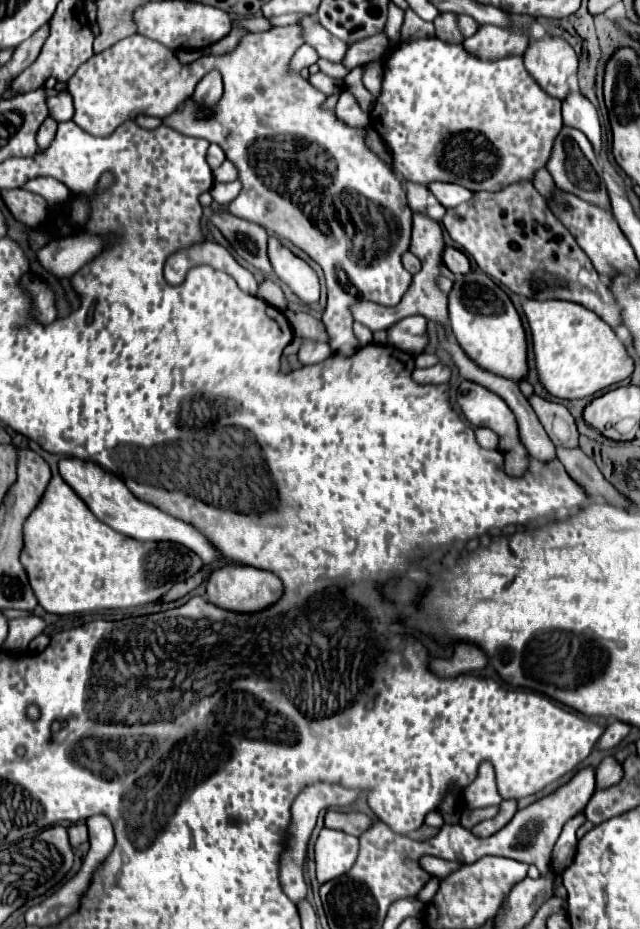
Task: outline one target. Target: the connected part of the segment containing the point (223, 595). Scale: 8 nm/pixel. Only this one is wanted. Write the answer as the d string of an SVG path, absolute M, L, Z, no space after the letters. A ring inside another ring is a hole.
M223 567L211 573L209 583L207 583L207 601L213 603L215 607L233 611L233 613L257 613L273 603L277 603L283 595L283 583L281 579L263 569L255 567Z

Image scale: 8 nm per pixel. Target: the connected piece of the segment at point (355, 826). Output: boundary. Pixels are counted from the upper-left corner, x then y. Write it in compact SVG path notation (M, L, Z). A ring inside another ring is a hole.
M327 811L325 815L325 827L327 829L337 829L349 835L359 837L361 833L365 833L371 827L371 819L363 813L351 811L351 813L339 813L339 811Z

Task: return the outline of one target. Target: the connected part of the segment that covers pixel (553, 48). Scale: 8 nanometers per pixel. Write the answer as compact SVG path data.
M559 37L533 39L525 51L525 69L545 93L563 101L571 91L569 77L577 75L577 55Z

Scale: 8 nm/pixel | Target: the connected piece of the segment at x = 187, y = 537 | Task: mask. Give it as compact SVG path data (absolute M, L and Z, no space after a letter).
M61 459L59 461L59 473L65 479L65 483L85 501L85 505L91 509L91 513L107 523L111 529L115 529L117 533L123 533L127 537L139 539L139 541L177 541L193 551L197 551L197 555L201 555L203 563L211 563L217 559L217 551L215 547L193 527L189 527L189 523L179 521L167 513L163 513L161 509L153 507L153 505L145 505L141 499L137 499L127 485L117 479L115 475L109 475L109 471L103 471L99 465L91 463L91 461L81 461L81 459Z

